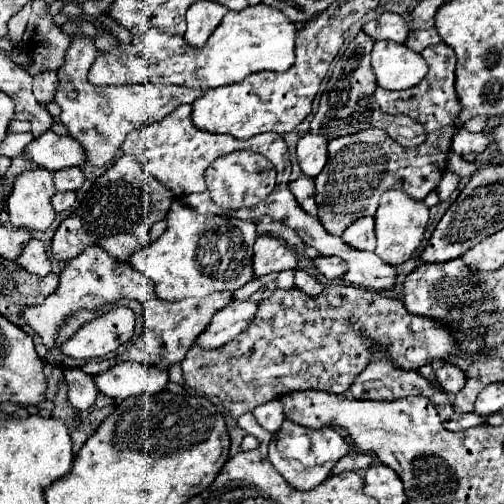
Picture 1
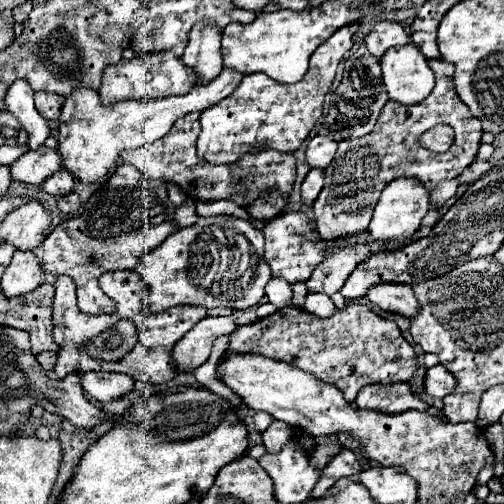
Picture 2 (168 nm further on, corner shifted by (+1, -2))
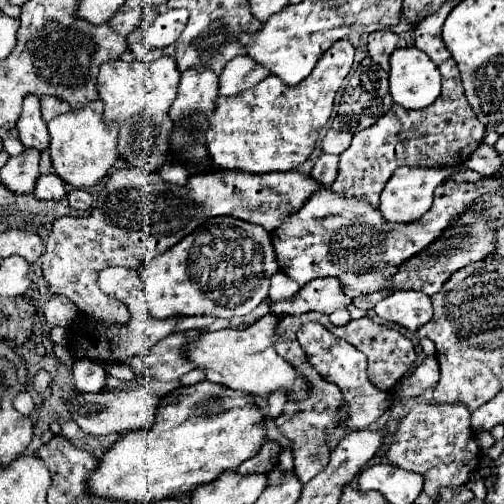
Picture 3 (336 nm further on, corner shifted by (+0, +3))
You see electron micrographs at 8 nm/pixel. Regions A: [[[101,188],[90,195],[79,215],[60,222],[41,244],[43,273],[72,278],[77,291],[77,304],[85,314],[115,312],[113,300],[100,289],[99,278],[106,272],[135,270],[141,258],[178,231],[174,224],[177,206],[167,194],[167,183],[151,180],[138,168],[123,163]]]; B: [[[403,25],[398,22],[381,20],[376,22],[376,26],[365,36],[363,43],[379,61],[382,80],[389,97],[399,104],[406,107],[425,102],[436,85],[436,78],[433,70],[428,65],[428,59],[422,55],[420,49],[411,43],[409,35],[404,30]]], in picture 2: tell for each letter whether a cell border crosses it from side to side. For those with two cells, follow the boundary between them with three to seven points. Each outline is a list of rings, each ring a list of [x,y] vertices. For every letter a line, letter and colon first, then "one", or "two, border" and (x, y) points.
A: one
B: two, border (410, 43), (391, 47), (379, 60)

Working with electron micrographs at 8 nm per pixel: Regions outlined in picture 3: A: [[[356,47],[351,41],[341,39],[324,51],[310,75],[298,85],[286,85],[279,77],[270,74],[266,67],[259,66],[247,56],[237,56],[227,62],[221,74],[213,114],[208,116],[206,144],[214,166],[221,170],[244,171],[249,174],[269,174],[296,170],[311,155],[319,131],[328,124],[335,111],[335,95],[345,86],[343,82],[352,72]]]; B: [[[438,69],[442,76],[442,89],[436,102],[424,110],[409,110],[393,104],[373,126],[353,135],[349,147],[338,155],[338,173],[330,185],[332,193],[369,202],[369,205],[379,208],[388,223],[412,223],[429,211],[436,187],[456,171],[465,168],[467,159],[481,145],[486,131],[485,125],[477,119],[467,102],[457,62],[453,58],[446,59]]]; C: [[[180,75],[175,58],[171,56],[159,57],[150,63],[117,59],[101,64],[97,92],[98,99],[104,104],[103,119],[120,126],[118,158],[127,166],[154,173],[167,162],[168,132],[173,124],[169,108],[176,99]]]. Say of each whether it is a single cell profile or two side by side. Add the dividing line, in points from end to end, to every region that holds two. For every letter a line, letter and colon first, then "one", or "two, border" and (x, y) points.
A: two, border (270, 74), (248, 89), (241, 90), (230, 96), (219, 96)
B: two, border (464, 166), (426, 167), (403, 165), (386, 181), (379, 194), (379, 207)
C: one

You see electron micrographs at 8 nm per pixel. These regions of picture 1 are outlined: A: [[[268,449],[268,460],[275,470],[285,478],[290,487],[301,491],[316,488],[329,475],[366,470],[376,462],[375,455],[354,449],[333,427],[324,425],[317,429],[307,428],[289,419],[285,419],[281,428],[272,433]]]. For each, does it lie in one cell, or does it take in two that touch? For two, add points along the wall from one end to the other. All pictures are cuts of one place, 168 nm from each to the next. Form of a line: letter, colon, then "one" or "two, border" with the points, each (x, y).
A: two, border (353, 448), (330, 470), (331, 474)

